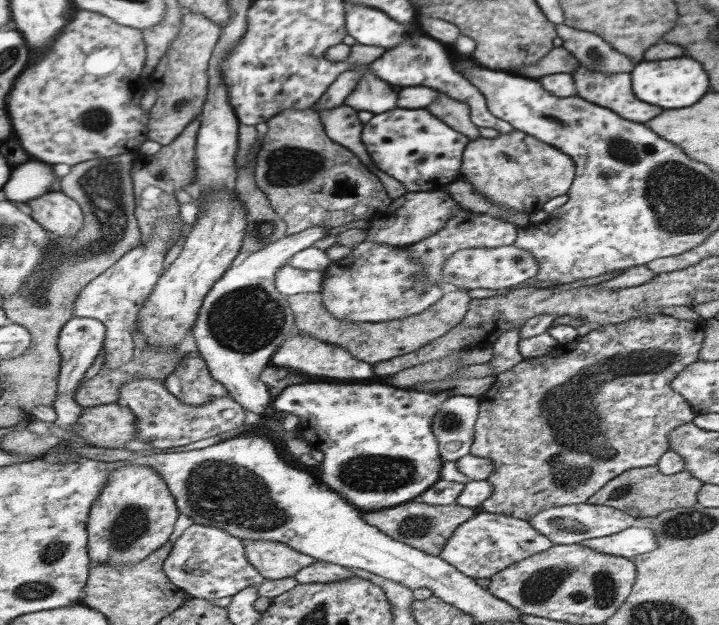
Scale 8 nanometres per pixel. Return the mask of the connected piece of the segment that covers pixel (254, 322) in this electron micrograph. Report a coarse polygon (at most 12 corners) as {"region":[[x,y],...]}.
{"region":[[286,234],[225,271],[191,332],[252,416],[259,373],[295,331],[275,269],[326,236]]}

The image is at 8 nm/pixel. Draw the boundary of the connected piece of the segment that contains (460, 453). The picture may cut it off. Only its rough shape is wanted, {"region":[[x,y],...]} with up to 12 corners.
{"region":[[449,396],[432,428],[444,462],[469,454],[478,397]]}

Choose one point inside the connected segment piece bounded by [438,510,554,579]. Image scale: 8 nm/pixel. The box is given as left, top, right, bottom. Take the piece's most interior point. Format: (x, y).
(484, 545)

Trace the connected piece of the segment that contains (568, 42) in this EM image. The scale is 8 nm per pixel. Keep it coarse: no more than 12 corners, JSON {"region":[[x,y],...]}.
{"region":[[556,26],[562,47],[595,72],[629,72],[633,62],[596,34]]}

